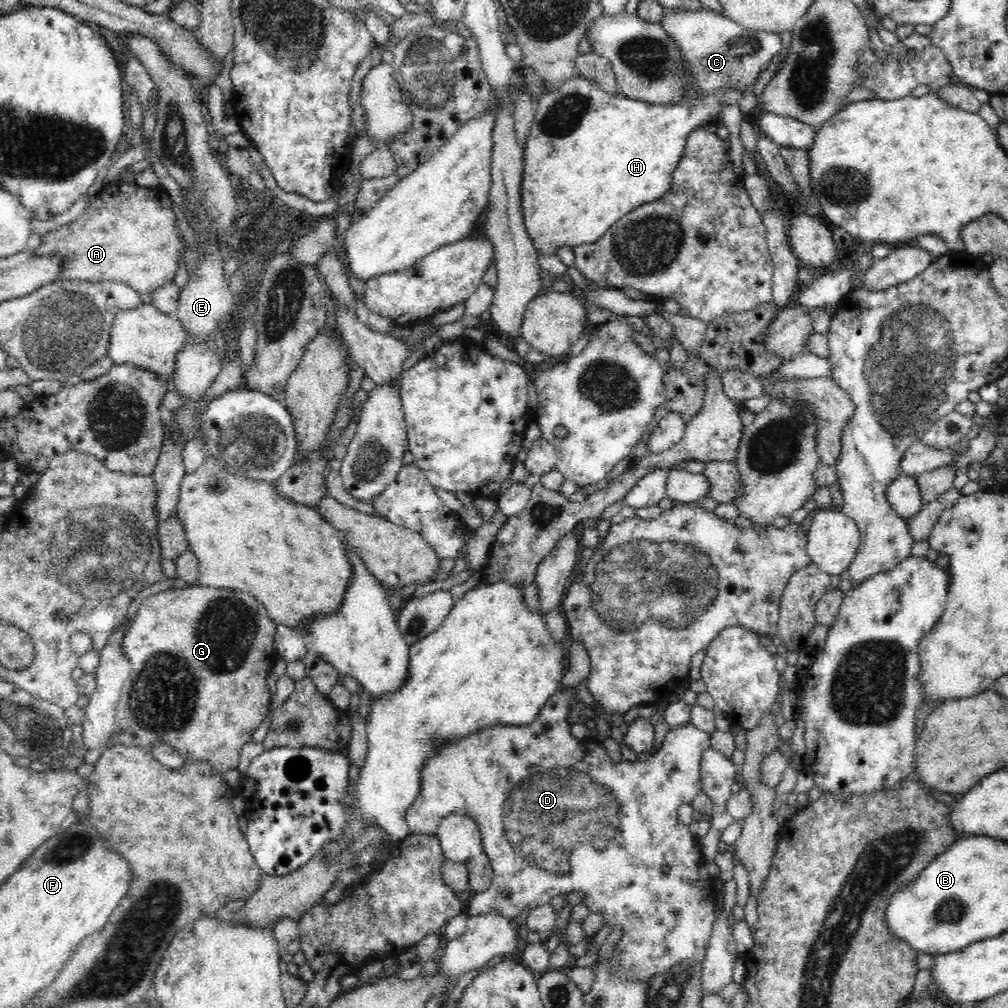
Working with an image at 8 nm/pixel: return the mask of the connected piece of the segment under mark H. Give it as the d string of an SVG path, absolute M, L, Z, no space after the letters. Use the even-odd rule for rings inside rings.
M575 76L568 80L568 82L564 82L558 90L542 91L541 95L537 98L536 114L534 120L532 120L529 135L525 138L522 171L522 215L524 215L524 225L533 246L536 248L536 253L550 257L551 255L556 255L559 249L563 247L570 247L573 250L576 246L583 243L597 242L620 218L626 216L626 214L630 214L630 212L644 204L662 198L670 190L670 186L672 186L673 172L684 152L690 132L708 124L714 116L720 114L724 106L735 104L742 96L744 96L742 91L728 87L706 93L697 101L694 101L693 105L688 105L688 103L655 105L654 103L629 98L621 93L608 94L599 87L599 84L595 84L595 82L592 82L588 78L580 76Z

